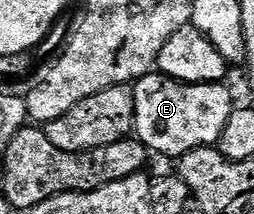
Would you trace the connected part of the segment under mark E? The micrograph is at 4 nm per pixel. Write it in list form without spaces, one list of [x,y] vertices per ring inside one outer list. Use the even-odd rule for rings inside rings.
[[[159,71],[147,73],[135,82],[132,89],[134,99],[135,136],[153,154],[161,153],[164,157],[179,159],[183,153],[195,149],[206,149],[215,146],[222,135],[222,127],[226,127],[226,119],[230,119],[234,102],[232,93],[227,89],[227,84],[213,83],[211,85],[188,85],[185,81],[175,81],[172,77],[165,77]]]

